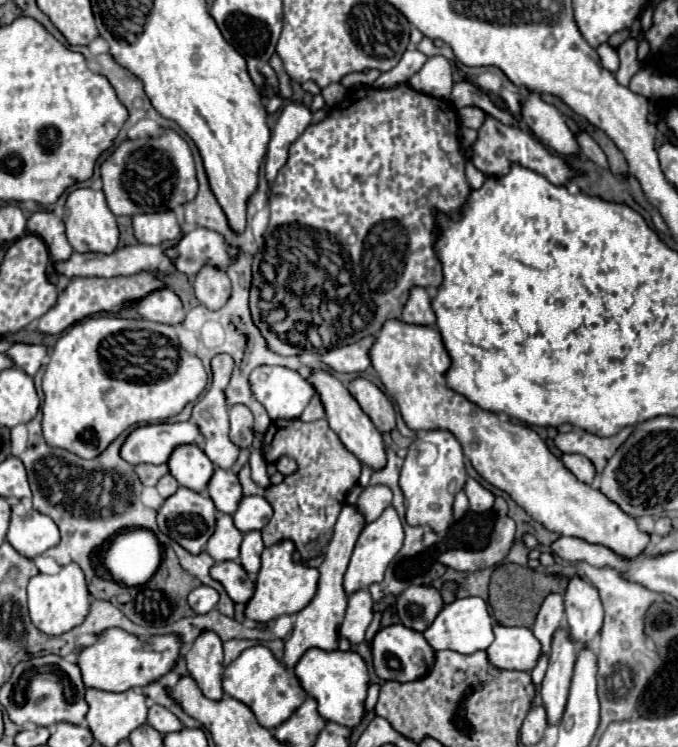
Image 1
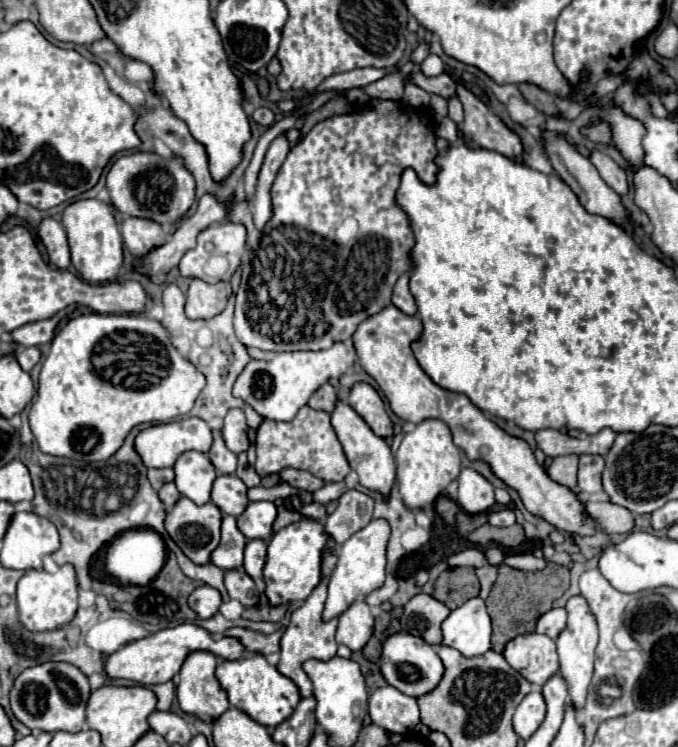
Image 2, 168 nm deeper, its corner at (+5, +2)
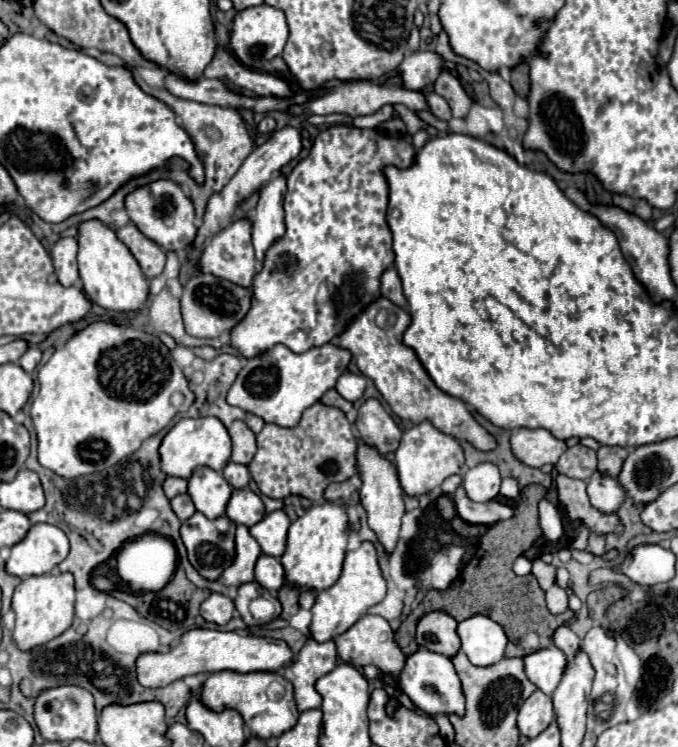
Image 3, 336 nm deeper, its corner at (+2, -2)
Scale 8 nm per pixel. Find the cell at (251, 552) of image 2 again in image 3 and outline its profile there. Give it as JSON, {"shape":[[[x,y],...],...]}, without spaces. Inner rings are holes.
{"shape":[[[263,554],[255,566],[255,580],[267,590],[279,590],[281,586],[285,586],[285,570],[279,558]]]}

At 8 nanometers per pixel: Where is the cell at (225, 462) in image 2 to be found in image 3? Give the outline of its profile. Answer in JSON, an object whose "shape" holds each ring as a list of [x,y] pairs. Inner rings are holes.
{"shape":[[[229,462],[225,468],[223,468],[223,476],[225,480],[233,486],[233,488],[247,488],[249,480],[251,480],[251,474],[249,474],[249,468],[243,466],[243,464],[235,464],[235,462]]]}

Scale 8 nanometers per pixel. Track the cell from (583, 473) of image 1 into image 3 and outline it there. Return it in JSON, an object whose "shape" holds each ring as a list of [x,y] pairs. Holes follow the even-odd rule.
{"shape":[[[599,472],[589,478],[587,494],[591,504],[603,514],[617,514],[625,502],[625,488],[611,476],[599,476]]]}

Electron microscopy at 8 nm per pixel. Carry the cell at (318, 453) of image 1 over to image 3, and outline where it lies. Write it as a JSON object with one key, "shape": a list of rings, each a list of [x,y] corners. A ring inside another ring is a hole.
{"shape":[[[317,402],[303,412],[301,422],[295,428],[265,424],[265,428],[257,434],[257,454],[253,462],[249,464],[249,470],[259,490],[265,496],[267,496],[267,490],[325,490],[331,482],[345,482],[357,472],[355,452],[357,452],[357,440],[345,414],[339,408]]]}

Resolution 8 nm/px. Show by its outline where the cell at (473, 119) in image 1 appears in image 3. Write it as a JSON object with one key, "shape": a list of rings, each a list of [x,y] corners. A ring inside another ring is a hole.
{"shape":[[[423,92],[423,96],[425,96],[427,104],[429,104],[429,112],[435,118],[439,118],[439,120],[449,120],[451,118],[451,110],[447,108],[447,102],[441,96],[437,96],[435,92]]]}

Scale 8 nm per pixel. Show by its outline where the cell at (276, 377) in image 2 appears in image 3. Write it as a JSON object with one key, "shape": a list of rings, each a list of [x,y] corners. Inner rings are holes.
{"shape":[[[323,344],[301,354],[295,354],[285,346],[275,346],[265,354],[243,360],[243,368],[227,392],[227,402],[263,418],[265,422],[291,428],[299,422],[305,408],[313,406],[335,386],[337,378],[347,370],[349,360],[351,354],[335,344]]]}

